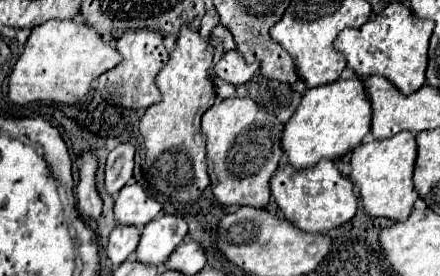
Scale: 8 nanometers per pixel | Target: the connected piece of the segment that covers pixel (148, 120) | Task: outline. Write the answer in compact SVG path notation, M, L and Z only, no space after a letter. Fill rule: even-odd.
M183 25L175 43L175 49L169 53L167 65L159 71L155 77L157 87L161 89L163 97L159 103L147 107L145 115L139 121L139 131L145 143L145 161L147 161L147 175L151 183L167 197L173 197L181 203L195 201L203 189L209 185L207 165L205 165L205 137L201 133L201 115L215 103L215 85L209 75L209 67L213 63L213 43L209 39L203 39L199 35L199 29L193 29L191 25Z

